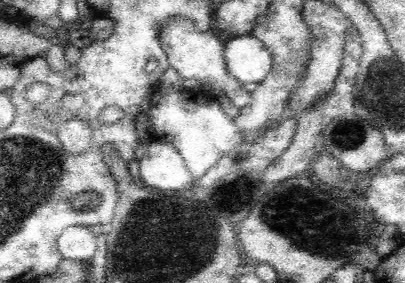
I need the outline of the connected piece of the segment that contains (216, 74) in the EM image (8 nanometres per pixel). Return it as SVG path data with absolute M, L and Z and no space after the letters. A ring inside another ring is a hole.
M184 17L169 18L161 30L160 40L166 52L170 68L174 69L182 81L184 79L210 79L210 85L220 85L220 90L226 93L226 97L233 103L233 108L242 109L251 100L251 93L244 91L242 85L228 72L224 62L224 45L216 37L214 31L200 31L192 20Z

